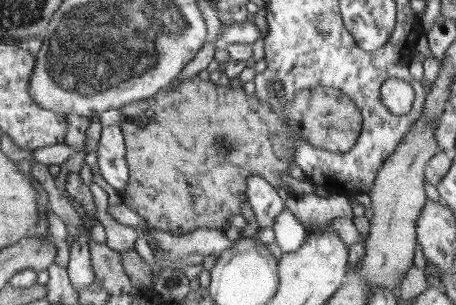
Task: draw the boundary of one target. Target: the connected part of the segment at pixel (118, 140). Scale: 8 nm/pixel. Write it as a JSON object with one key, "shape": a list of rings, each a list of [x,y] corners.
{"shape":[[[121,124],[102,128],[96,153],[99,173],[109,185],[123,194],[130,181],[130,166]]]}

